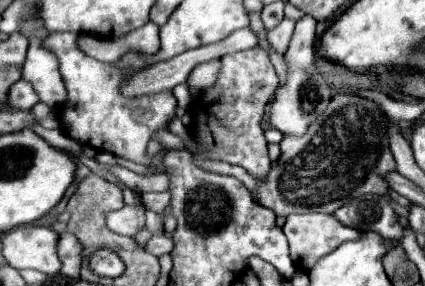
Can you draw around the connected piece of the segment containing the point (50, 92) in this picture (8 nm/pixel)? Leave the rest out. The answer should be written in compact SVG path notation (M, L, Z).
M30 38L28 56L22 64L22 78L34 86L40 100L48 106L66 102L66 88L58 72L56 56L42 48L40 38Z

